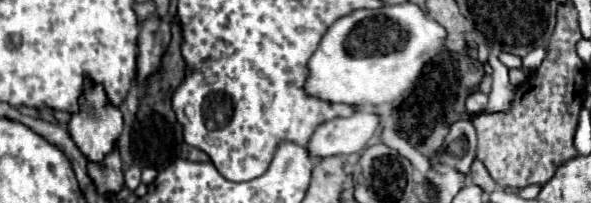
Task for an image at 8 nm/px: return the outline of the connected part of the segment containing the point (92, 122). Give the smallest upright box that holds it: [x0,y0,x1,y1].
[69,78,123,162]

